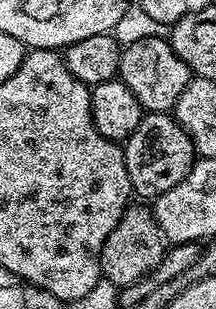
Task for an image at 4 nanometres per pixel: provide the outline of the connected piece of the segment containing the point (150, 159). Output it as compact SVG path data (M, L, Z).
M147 112L143 115L136 131L132 131L124 143L124 152L131 190L147 199L164 195L164 191L172 191L176 183L188 176L196 160L192 139L178 126L169 112Z

